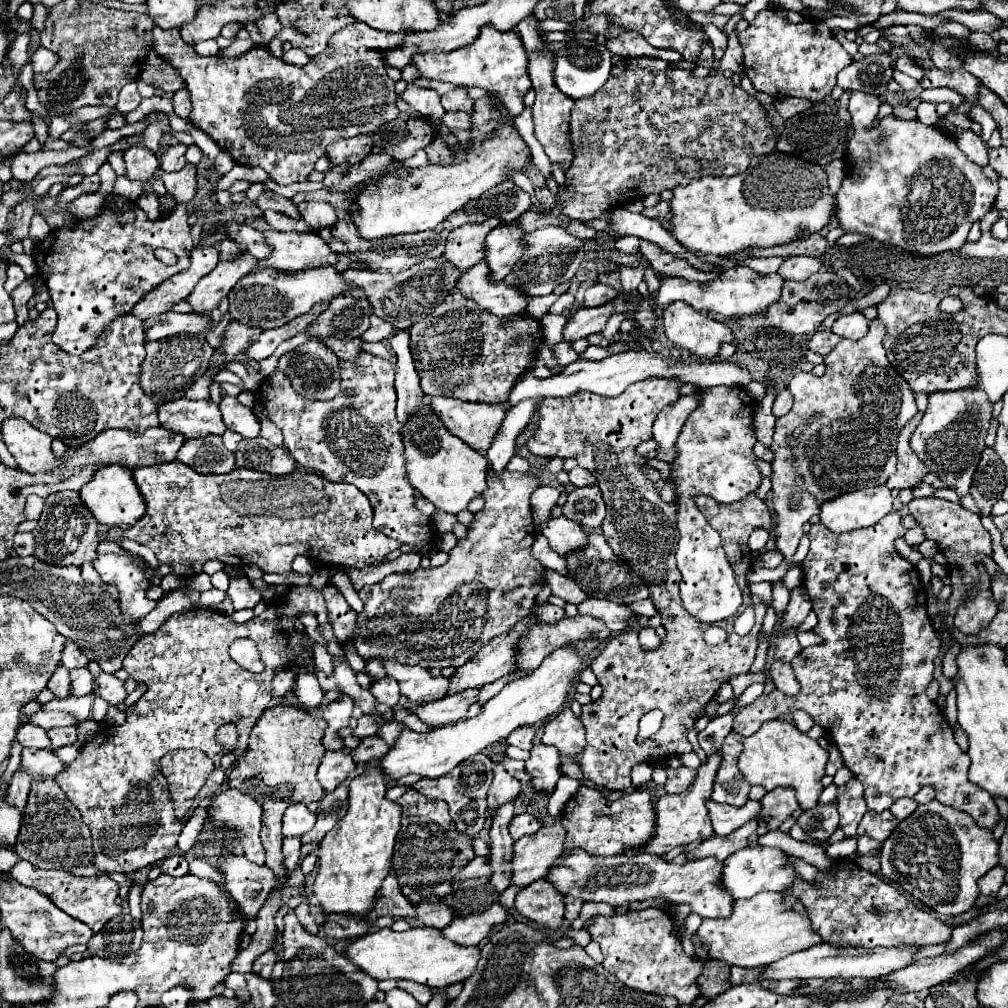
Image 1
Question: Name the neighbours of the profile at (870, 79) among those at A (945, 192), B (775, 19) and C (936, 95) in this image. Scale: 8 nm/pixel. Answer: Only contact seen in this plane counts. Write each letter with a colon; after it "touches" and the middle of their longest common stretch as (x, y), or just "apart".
A: touches (867, 93)
B: touches (840, 71)
C: apart

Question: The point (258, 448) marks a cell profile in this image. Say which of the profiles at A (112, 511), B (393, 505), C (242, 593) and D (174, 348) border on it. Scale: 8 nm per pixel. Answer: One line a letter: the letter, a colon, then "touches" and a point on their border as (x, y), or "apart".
A: apart
B: touches (293, 458)
C: apart
D: apart

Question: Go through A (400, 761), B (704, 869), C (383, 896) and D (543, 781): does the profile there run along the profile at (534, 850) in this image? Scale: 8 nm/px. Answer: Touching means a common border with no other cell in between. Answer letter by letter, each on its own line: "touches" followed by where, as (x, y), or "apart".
A: apart
B: touches (552, 863)
C: apart
D: apart

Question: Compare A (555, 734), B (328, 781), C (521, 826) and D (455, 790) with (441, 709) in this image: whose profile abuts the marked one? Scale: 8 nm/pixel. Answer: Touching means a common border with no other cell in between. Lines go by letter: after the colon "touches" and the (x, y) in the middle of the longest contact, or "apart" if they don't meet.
A: apart
B: apart
C: apart
D: apart

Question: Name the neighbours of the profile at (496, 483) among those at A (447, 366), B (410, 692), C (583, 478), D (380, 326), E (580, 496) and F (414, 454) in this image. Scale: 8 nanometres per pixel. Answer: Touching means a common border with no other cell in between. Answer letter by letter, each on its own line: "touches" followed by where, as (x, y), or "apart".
A: apart
B: touches (402, 663)
C: apart
D: apart
E: apart
F: touches (486, 481)

